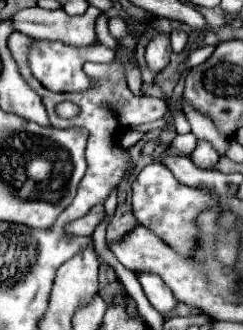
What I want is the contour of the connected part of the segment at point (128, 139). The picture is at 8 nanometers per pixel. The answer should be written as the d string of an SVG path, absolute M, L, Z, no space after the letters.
M128 129L128 131L124 131L124 135L120 137L120 145L124 147L124 149L128 149L128 147L132 147L132 145L136 145L140 139L144 137L144 133L140 133L140 131L132 131L132 129Z

